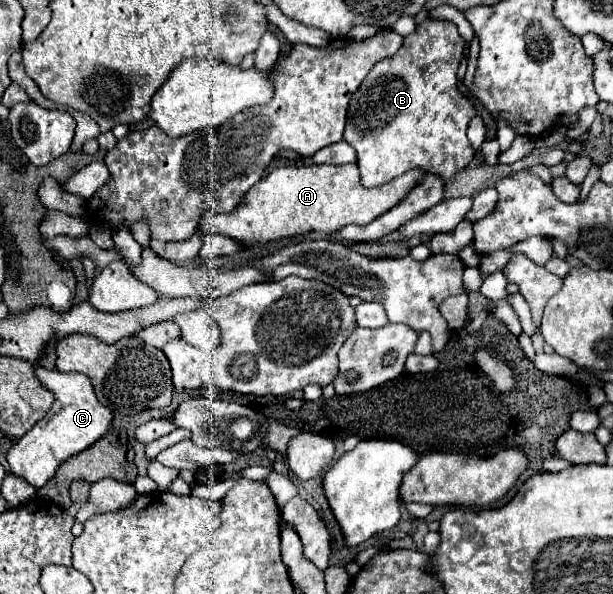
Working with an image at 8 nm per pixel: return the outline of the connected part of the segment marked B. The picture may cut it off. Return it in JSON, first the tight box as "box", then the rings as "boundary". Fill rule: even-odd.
{"box":[345,19,477,187],"boundary":[[[425,19],[417,25],[415,33],[407,35],[403,47],[389,59],[379,61],[351,97],[345,141],[357,151],[357,167],[361,171],[363,187],[379,187],[409,169],[423,169],[425,173],[449,179],[465,169],[473,159],[473,147],[467,139],[469,121],[477,115],[469,97],[457,89],[457,69],[465,55],[465,39],[459,35],[457,25],[451,21]]]}

